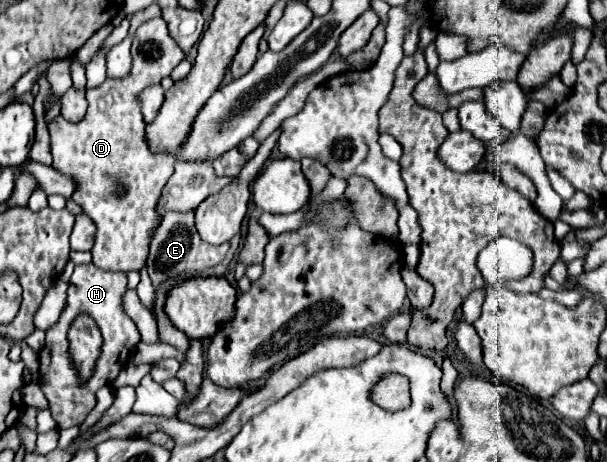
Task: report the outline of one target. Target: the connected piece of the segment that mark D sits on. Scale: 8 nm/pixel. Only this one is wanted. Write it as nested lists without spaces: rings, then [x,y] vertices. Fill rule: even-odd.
[[[162,17],[150,19],[138,27],[132,39],[132,69],[122,79],[108,77],[102,85],[94,89],[86,89],[88,99],[88,111],[80,123],[68,123],[63,117],[58,116],[50,125],[50,151],[54,157],[52,167],[60,171],[62,175],[68,175],[74,181],[74,193],[72,199],[82,207],[82,211],[94,221],[96,235],[94,235],[94,247],[92,247],[92,263],[104,271],[140,271],[146,265],[148,255],[148,239],[152,227],[156,227],[156,201],[160,197],[160,191],[168,177],[174,173],[174,155],[170,153],[154,153],[150,151],[150,143],[146,137],[146,123],[142,119],[140,107],[136,107],[136,95],[148,87],[160,83],[164,77],[172,73],[172,69],[184,59],[184,53],[176,45],[176,41],[170,37],[166,21]],[[122,181],[128,189],[126,197],[116,197],[114,187]]]

